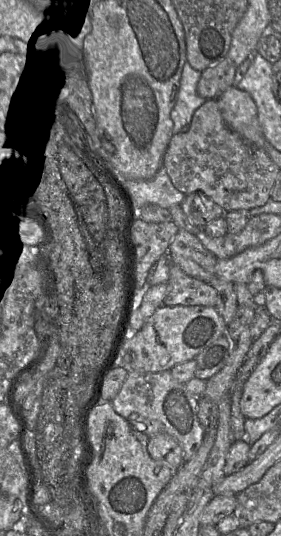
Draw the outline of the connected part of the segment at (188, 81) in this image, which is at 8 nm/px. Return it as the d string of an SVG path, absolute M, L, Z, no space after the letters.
M187 62L184 64L176 102L170 113L173 121L173 135L180 133L183 126L189 126L194 112L206 102L206 99L197 93L201 73L193 69Z

